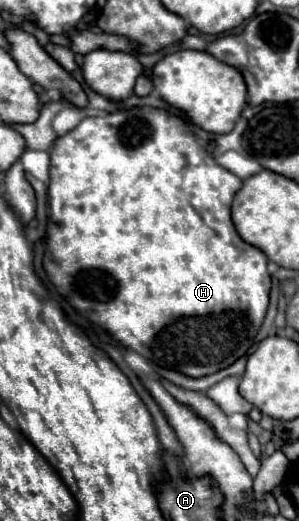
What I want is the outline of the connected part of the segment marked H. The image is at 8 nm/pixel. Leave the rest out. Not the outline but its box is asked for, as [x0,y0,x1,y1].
[43,108,271,378]

